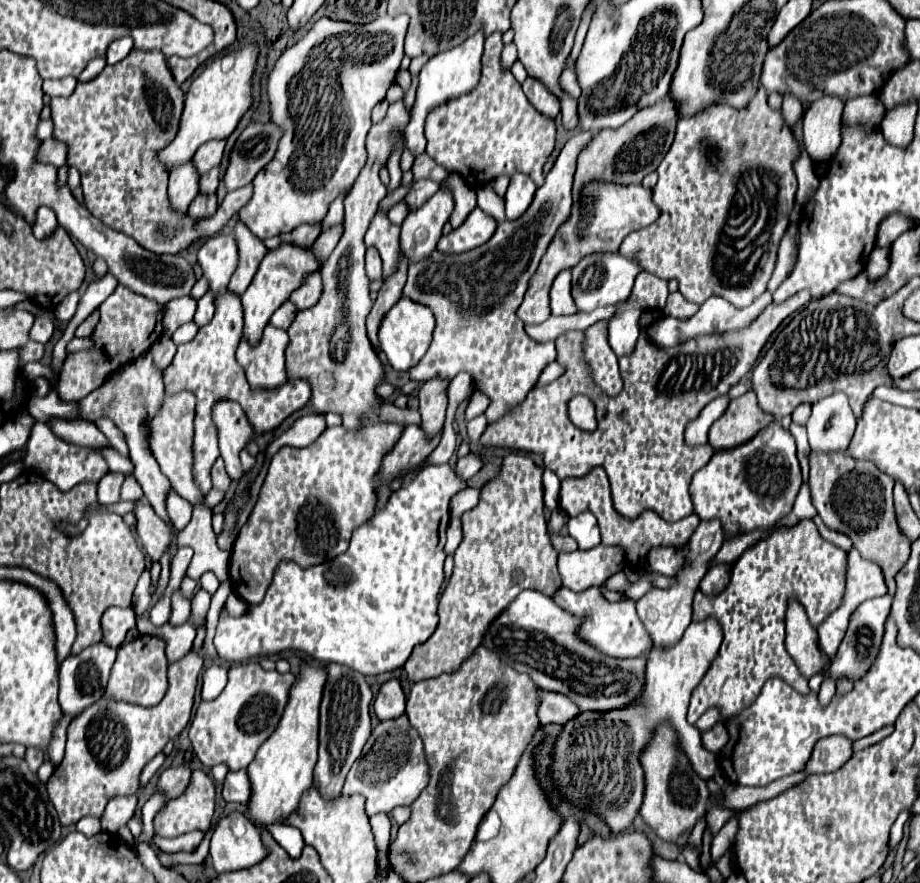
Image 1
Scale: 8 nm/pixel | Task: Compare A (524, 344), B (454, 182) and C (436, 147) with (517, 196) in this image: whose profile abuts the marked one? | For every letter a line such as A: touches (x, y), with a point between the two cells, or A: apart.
A: touches (526, 208)
B: apart
C: touches (526, 175)

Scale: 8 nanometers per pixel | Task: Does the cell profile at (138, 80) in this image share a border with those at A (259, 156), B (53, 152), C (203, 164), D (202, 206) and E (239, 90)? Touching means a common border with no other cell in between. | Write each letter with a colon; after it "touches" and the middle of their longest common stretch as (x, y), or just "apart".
A: touches (239, 187)
B: touches (67, 146)
C: apart
D: touches (201, 221)
E: touches (171, 138)

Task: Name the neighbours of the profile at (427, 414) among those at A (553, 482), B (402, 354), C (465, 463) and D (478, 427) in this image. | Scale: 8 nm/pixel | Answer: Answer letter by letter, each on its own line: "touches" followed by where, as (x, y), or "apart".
A: apart
B: apart
C: apart
D: apart

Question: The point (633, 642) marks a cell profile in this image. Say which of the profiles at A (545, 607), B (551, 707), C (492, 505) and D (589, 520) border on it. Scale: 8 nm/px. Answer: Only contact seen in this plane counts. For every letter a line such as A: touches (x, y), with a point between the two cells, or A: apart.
A: touches (584, 641)
B: apart
C: touches (555, 590)
D: apart

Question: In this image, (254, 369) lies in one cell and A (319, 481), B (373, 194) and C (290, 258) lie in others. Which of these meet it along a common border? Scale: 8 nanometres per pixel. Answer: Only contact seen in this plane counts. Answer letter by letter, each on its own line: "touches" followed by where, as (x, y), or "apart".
A: apart
B: touches (285, 355)
C: touches (259, 339)

